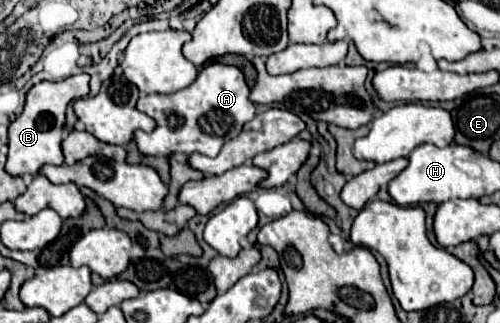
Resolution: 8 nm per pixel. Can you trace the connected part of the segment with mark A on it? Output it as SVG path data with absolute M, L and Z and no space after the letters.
M220 62L208 64L198 72L198 78L188 88L174 94L148 94L138 98L138 110L156 120L156 128L146 134L134 134L140 154L146 156L166 156L176 152L182 154L206 154L216 156L220 148L234 140L242 126L256 116L256 106L248 100L250 88L244 82L244 74L236 66L226 66Z

